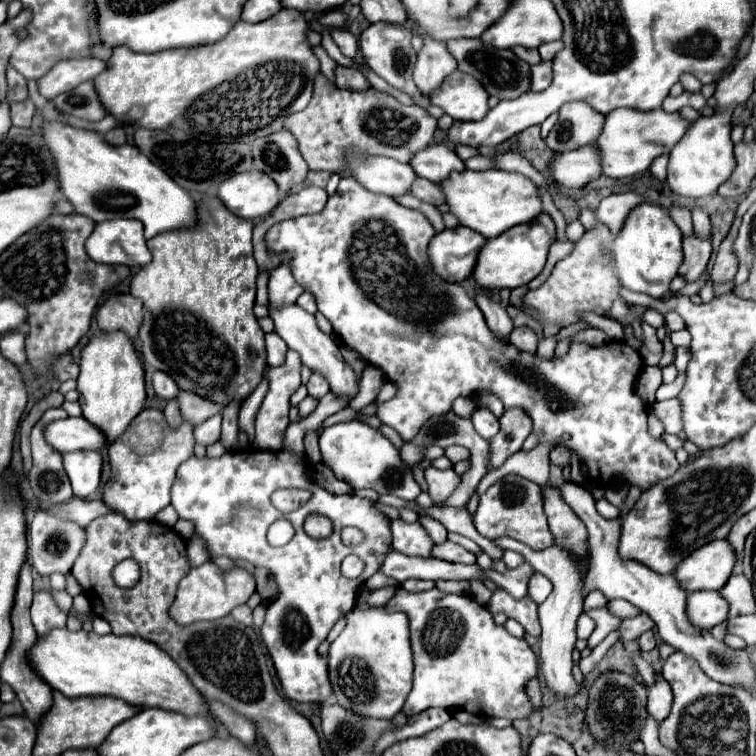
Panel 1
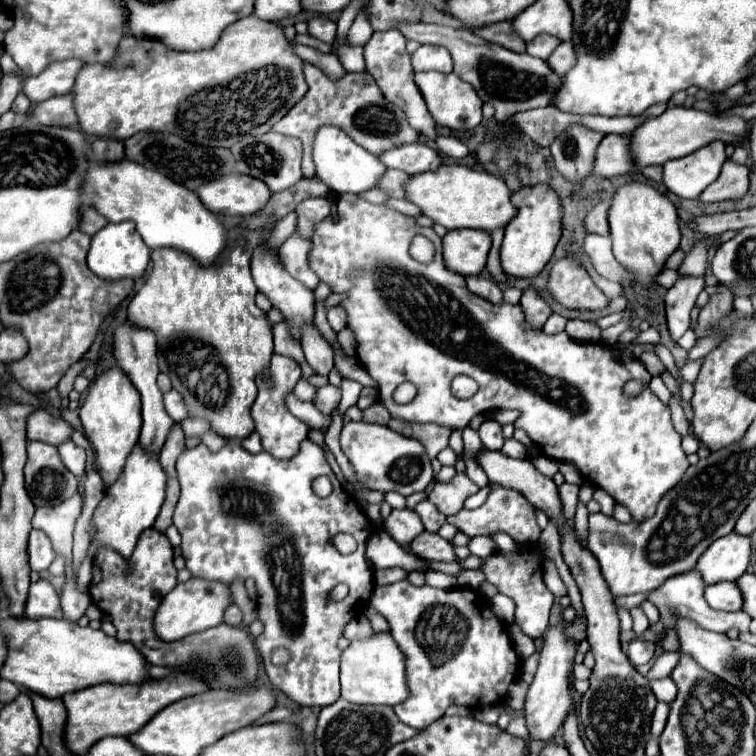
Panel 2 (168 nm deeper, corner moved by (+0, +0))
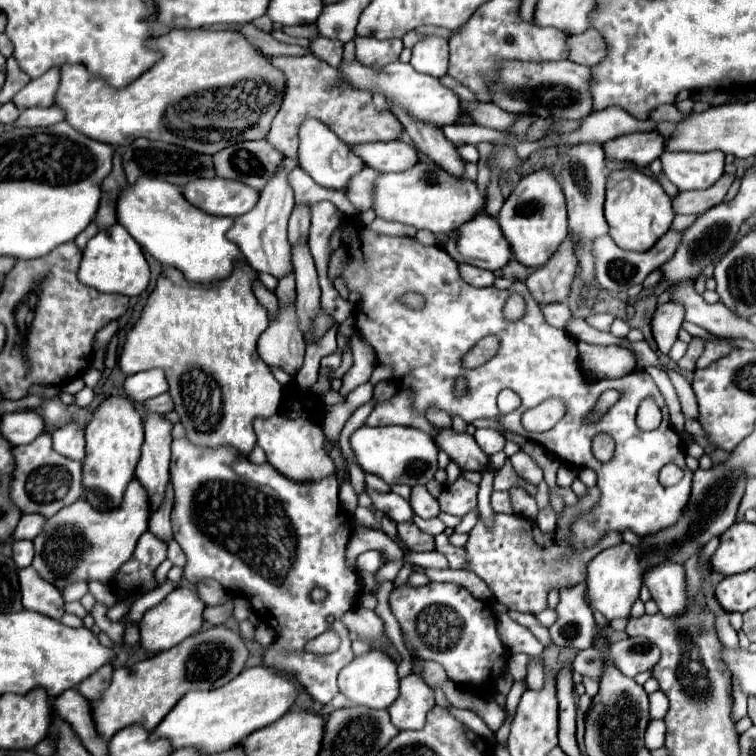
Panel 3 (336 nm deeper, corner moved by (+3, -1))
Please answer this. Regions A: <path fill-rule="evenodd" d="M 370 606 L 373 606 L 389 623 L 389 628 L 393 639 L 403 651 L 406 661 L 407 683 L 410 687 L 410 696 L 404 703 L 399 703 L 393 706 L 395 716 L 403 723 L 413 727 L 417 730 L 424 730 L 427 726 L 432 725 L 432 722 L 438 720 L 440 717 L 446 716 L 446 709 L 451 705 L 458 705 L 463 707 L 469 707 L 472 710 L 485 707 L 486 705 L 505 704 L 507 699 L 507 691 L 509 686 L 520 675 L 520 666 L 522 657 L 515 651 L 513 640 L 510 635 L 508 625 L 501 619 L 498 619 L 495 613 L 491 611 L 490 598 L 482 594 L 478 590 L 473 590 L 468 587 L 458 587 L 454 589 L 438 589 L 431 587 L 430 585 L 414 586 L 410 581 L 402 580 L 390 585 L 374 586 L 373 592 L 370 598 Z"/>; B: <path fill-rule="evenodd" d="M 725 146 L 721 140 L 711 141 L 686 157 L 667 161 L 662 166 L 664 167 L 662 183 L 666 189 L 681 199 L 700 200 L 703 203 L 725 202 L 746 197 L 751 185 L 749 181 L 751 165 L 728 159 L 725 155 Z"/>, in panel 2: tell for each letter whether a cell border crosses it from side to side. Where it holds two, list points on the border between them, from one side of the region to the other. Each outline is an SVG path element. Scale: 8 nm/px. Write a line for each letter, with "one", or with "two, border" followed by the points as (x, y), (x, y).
A: one
B: two, border (727, 158), (720, 168), (716, 179), (699, 195), (698, 199)

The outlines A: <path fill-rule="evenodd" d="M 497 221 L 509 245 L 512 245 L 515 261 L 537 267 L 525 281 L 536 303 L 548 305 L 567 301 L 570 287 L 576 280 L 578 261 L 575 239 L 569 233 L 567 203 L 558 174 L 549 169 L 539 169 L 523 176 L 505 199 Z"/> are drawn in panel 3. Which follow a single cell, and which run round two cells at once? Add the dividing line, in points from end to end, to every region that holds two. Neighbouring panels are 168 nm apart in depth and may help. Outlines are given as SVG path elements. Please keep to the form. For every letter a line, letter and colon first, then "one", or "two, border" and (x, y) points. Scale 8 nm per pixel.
A: two, border (569, 233), (553, 254), (537, 267)

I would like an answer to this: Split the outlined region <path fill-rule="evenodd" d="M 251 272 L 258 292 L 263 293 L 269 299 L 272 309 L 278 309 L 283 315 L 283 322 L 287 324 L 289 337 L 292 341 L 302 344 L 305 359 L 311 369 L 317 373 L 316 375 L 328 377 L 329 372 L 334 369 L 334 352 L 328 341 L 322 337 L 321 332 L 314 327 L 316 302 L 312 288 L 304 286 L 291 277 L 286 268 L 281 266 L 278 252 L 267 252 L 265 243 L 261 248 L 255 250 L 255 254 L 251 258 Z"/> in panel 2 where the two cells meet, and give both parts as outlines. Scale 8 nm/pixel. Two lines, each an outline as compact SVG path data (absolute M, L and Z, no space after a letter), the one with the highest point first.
M265 243L261 248L255 250L255 254L251 258L251 272L258 292L263 293L269 299L272 309L278 309L283 315L283 322L287 324L289 337L292 341L302 344L302 326L312 325L314 327L316 302L312 288L304 286L291 277L286 268L281 266L278 252L267 252Z
M312 325L302 326L302 349L307 363L317 373L316 375L329 376L334 369L334 352L321 332Z

